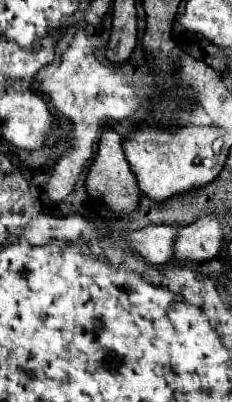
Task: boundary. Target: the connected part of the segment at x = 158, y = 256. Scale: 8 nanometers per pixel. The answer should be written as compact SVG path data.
M153 224L137 232L129 232L125 240L135 254L143 256L153 266L161 266L161 264L167 264L173 256L177 230L179 230L177 226Z

